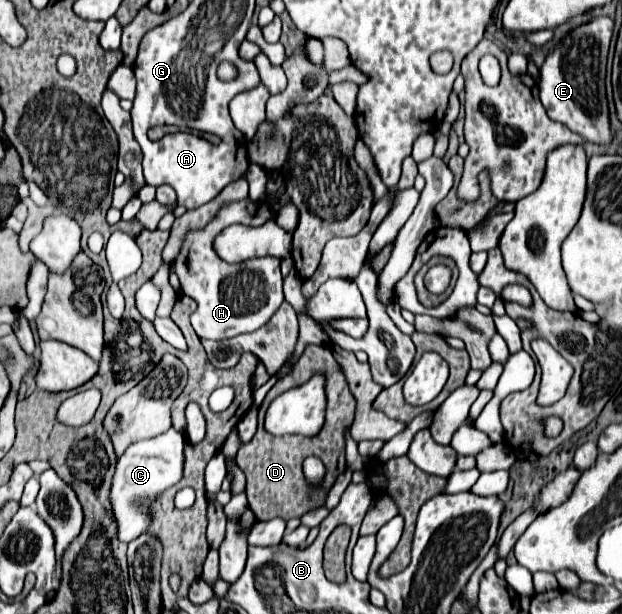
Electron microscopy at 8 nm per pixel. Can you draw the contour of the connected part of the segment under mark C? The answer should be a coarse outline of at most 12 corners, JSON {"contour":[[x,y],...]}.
{"contour":[[184,436],[130,444],[110,486],[118,540],[150,524],[134,500],[152,500],[182,478]]}

